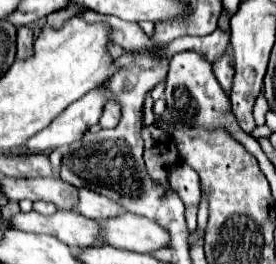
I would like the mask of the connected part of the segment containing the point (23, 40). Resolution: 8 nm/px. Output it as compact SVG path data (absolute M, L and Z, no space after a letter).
M18 27L18 37L16 37L16 58L24 59L30 55L34 45L34 31L30 27Z

